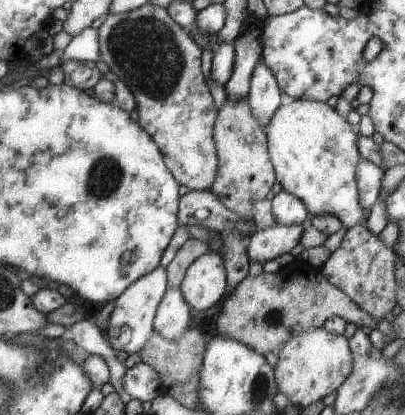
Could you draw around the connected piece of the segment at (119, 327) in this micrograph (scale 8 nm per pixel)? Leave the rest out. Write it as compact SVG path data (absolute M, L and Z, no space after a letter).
M155 266L148 274L139 276L119 297L113 302L113 310L110 313L106 327L106 342L116 353L138 354L145 346L145 342L152 336L151 328L155 317L157 306L166 290L166 269Z

